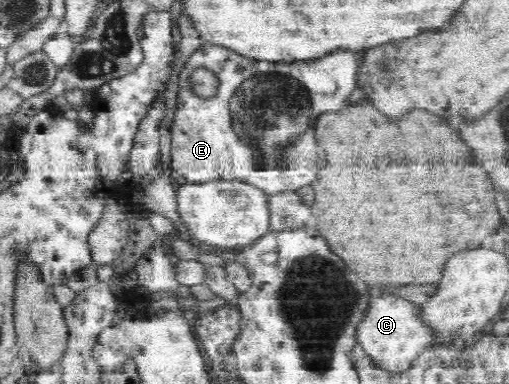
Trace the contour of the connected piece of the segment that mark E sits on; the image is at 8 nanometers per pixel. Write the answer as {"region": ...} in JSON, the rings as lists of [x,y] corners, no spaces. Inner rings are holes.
{"region":[[[203,41],[193,51],[178,75],[176,109],[171,123],[171,170],[176,186],[207,181],[241,181],[261,189],[266,195],[296,192],[315,181],[317,143],[313,139],[313,121],[325,111],[337,111],[347,105],[349,95],[358,86],[363,51],[335,49],[321,59],[265,61],[251,59],[229,48]],[[195,67],[208,67],[220,79],[215,97],[197,98],[189,93],[189,73]]]}

